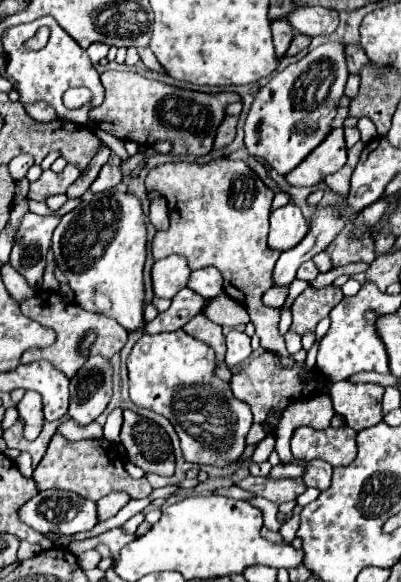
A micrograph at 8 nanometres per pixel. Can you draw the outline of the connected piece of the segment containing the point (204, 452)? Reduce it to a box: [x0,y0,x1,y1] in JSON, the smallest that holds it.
[127,330,253,468]

